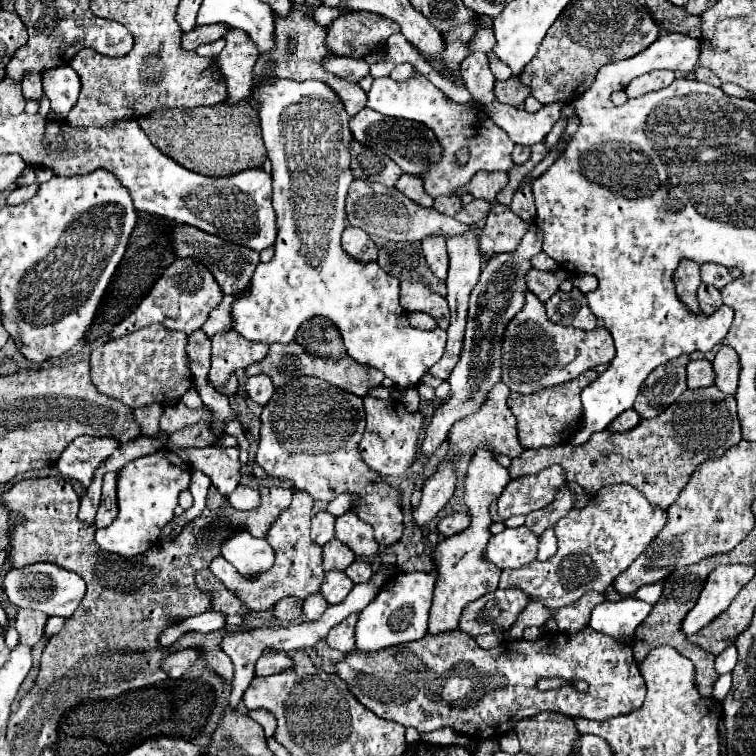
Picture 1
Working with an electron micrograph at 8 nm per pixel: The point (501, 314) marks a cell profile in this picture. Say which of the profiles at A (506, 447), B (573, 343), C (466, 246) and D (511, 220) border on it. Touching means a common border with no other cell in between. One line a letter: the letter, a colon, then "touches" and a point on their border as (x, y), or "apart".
A: touches (474, 411)
B: touches (504, 331)
C: touches (466, 321)
D: touches (517, 246)

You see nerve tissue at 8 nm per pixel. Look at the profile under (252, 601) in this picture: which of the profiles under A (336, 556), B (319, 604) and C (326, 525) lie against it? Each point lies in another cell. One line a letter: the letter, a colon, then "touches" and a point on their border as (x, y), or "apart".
A: touches (321, 560)
B: touches (311, 594)
C: touches (310, 535)

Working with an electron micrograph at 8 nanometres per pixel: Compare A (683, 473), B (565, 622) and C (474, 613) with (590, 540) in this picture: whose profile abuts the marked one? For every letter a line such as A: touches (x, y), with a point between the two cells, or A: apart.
A: touches (636, 488)
B: touches (578, 599)
C: touches (516, 588)

